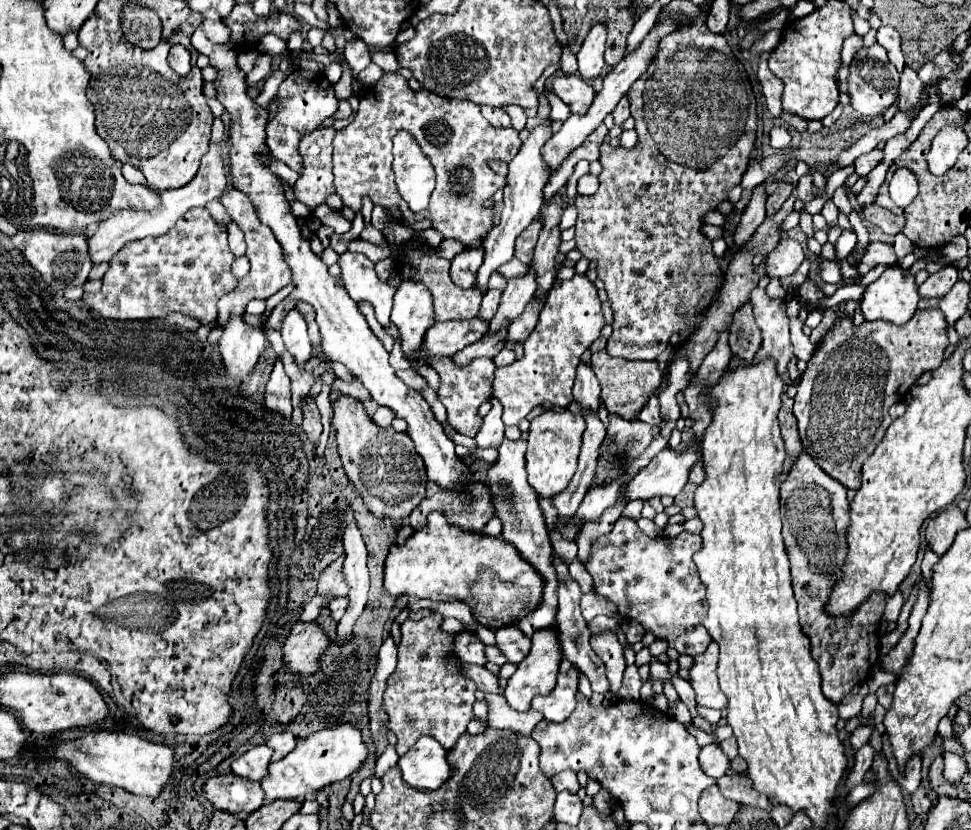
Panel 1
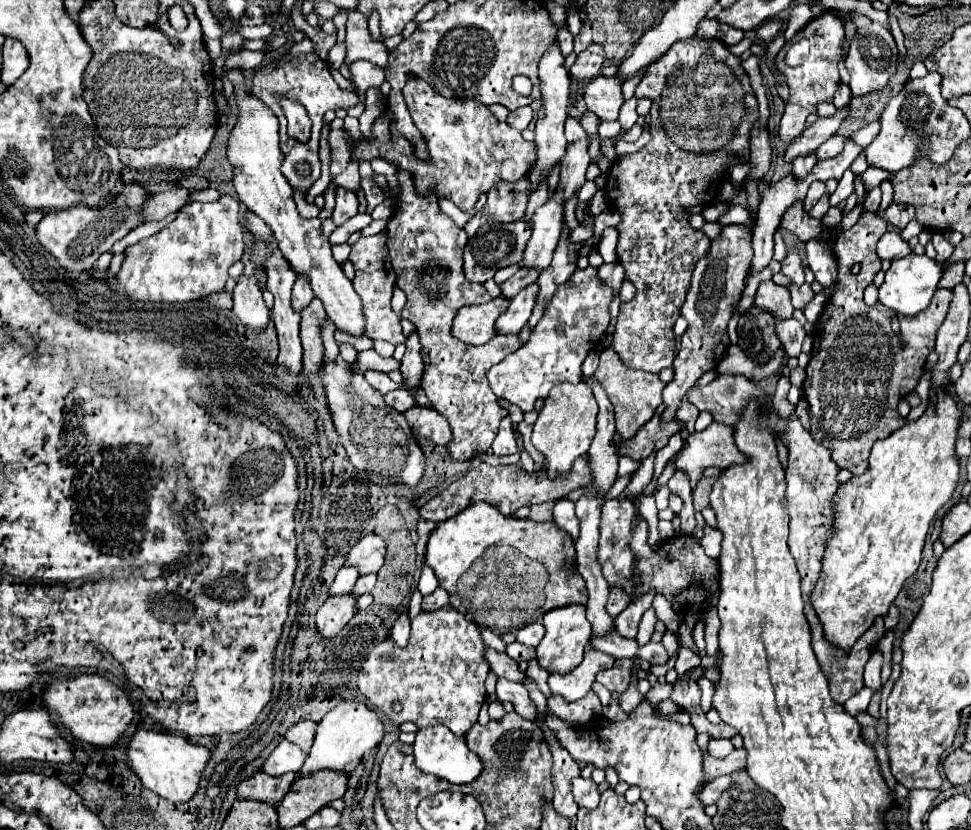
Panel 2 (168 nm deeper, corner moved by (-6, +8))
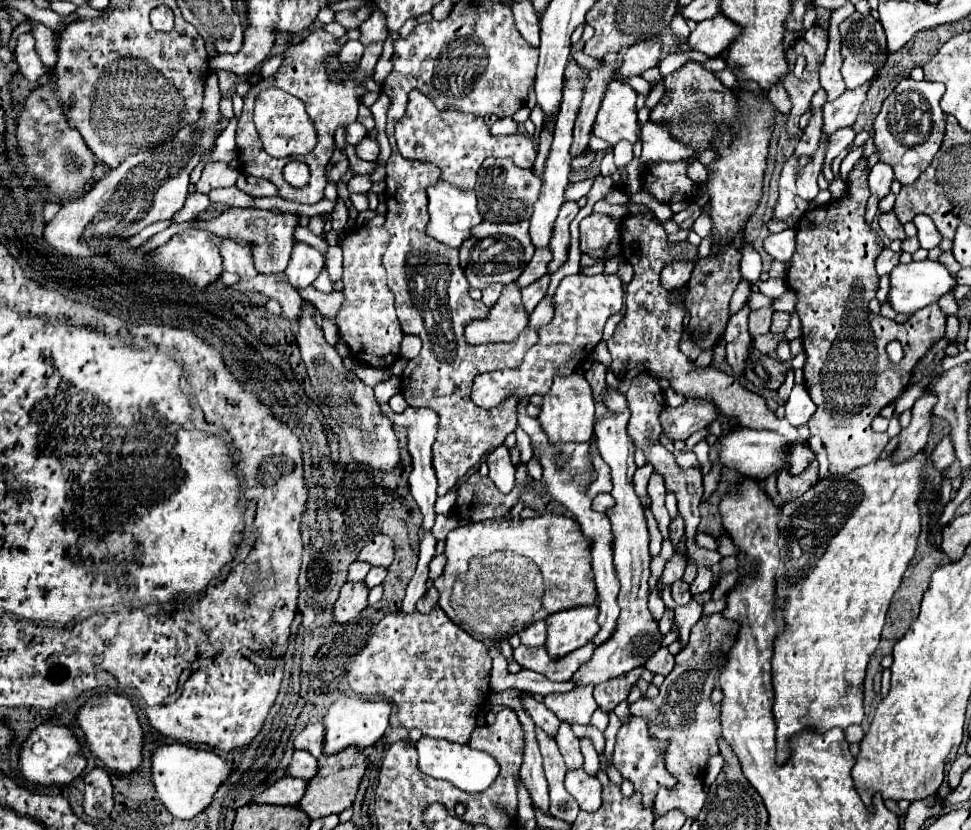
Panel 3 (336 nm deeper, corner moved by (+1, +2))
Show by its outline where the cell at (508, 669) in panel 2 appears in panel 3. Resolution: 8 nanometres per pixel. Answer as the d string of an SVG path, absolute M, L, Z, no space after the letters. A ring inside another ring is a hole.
M526 691L520 693L520 701L522 701L524 711L532 717L532 721L534 721L538 727L542 727L550 737L554 737L554 733L556 733L556 729L558 729L558 725L560 725L558 717L556 717L552 711L548 711L544 703L536 701L536 699L534 699L530 693L526 693Z

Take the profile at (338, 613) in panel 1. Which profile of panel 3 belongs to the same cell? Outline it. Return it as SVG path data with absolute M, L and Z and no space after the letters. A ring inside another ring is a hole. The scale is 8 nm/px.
M372 567L372 569L368 571L366 579L364 579L364 585L366 585L368 589L372 589L372 587L380 585L384 577L386 577L386 569L382 569L382 567Z

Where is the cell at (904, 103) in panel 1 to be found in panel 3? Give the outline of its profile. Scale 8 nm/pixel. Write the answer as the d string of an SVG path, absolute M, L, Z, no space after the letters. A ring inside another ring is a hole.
M902 79L894 91L884 99L880 113L874 119L874 147L882 163L894 169L894 177L902 185L910 185L918 175L932 163L944 139L944 111L940 109L940 99L944 95L944 85L934 81L914 81Z

